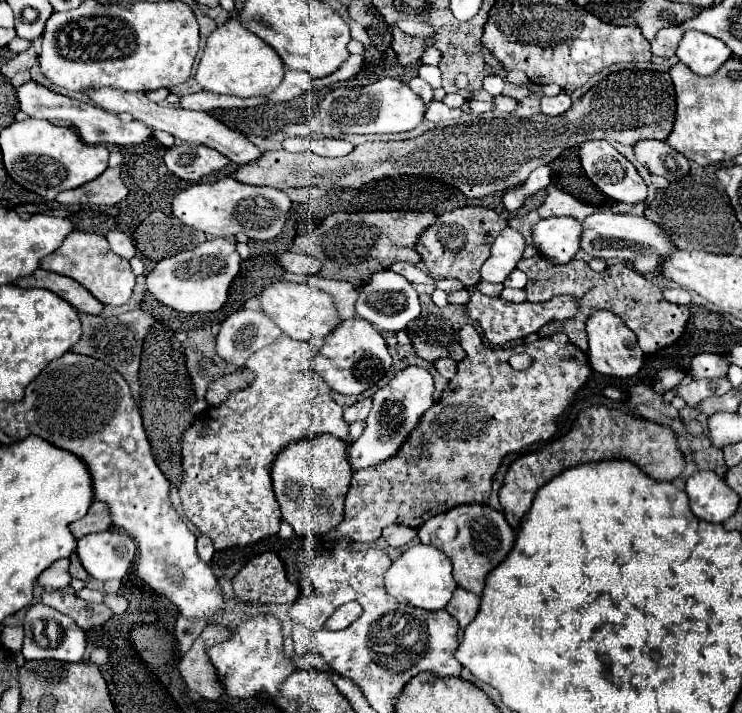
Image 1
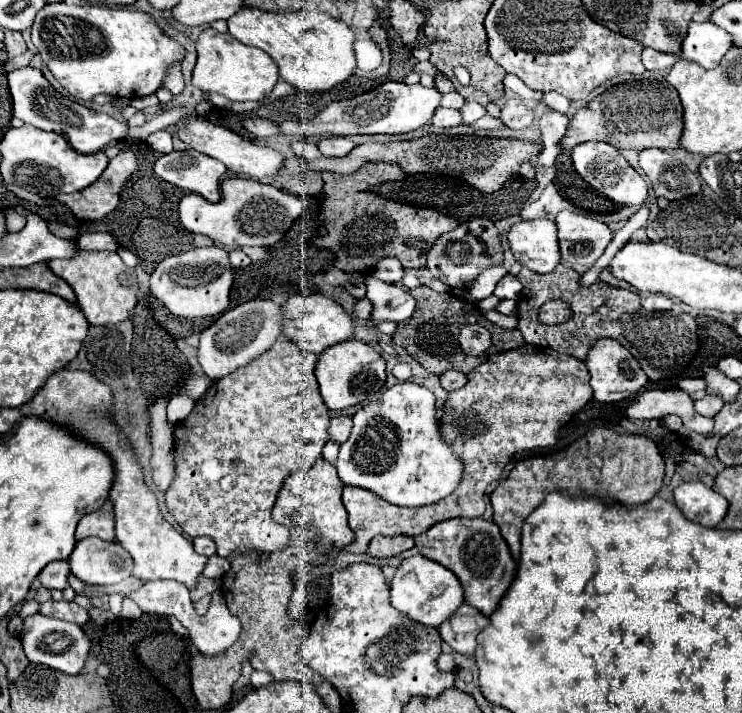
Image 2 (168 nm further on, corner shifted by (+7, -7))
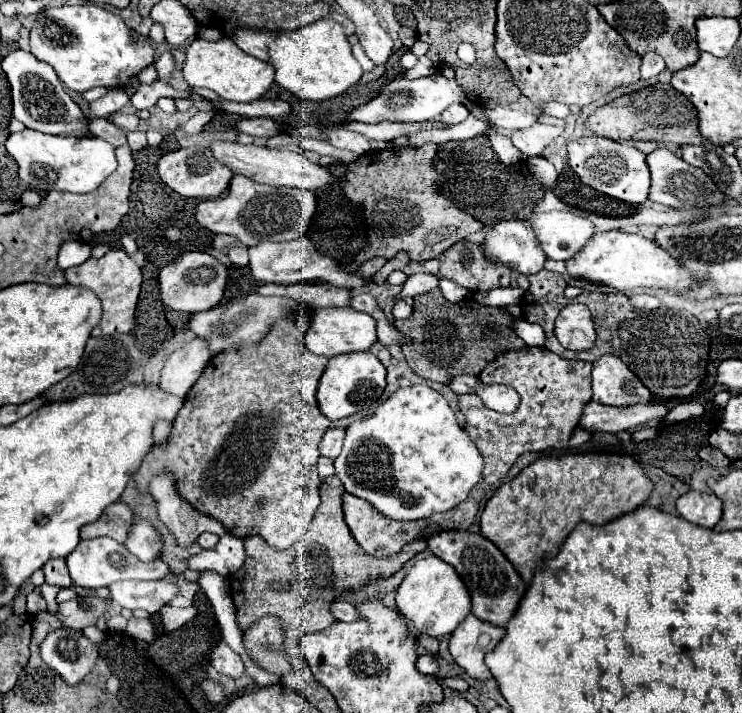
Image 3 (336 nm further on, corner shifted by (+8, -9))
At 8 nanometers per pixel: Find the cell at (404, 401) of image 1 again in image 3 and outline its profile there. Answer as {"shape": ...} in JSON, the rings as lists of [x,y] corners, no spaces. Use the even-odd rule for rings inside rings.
{"shape":[[[411,385],[397,389],[375,415],[355,421],[347,427],[343,451],[337,461],[337,477],[343,481],[345,491],[369,501],[379,513],[395,521],[423,519],[433,513],[443,513],[459,505],[481,477],[483,461],[469,435],[457,425],[445,397],[429,385]]]}

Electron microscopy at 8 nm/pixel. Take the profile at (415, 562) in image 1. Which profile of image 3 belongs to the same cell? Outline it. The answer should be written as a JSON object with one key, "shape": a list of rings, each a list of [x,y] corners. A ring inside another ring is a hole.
{"shape":[[[431,555],[415,561],[415,565],[401,581],[397,589],[397,609],[417,627],[419,633],[441,637],[453,633],[453,629],[465,619],[465,615],[471,613],[471,599],[455,569]]]}

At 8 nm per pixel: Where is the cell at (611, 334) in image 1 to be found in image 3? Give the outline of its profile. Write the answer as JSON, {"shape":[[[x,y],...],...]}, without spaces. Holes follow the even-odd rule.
{"shape":[[[601,355],[593,363],[593,401],[625,407],[651,399],[651,391],[615,355]]]}

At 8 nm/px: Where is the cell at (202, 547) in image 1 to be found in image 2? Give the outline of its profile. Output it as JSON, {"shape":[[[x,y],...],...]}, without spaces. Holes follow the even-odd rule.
{"shape":[[[196,537],[194,539],[194,549],[206,557],[212,557],[216,553],[216,543],[210,537]]]}

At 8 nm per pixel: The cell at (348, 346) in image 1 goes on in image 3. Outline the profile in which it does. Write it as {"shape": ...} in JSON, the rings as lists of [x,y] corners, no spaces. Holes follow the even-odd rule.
{"shape":[[[357,351],[357,353],[345,353],[339,357],[331,357],[327,361],[327,367],[319,379],[317,387],[317,401],[321,413],[331,419],[343,419],[349,417],[365,407],[369,407],[373,401],[381,397],[385,389],[385,367],[383,363],[369,351]]]}

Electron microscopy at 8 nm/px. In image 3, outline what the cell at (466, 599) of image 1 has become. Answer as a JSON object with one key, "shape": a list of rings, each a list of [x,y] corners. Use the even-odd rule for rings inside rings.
{"shape":[[[467,615],[465,621],[451,633],[449,651],[459,667],[463,667],[475,679],[491,679],[491,671],[483,663],[483,657],[503,637],[503,627],[495,627]]]}

